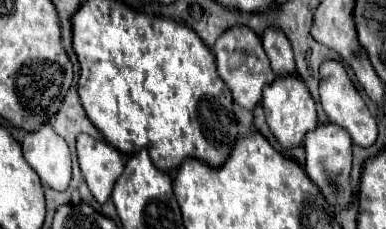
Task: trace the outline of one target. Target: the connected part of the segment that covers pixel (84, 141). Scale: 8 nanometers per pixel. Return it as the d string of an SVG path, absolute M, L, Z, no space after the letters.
M79 135L77 155L79 155L79 165L91 195L99 203L105 203L111 197L115 181L123 173L121 153L105 141Z

